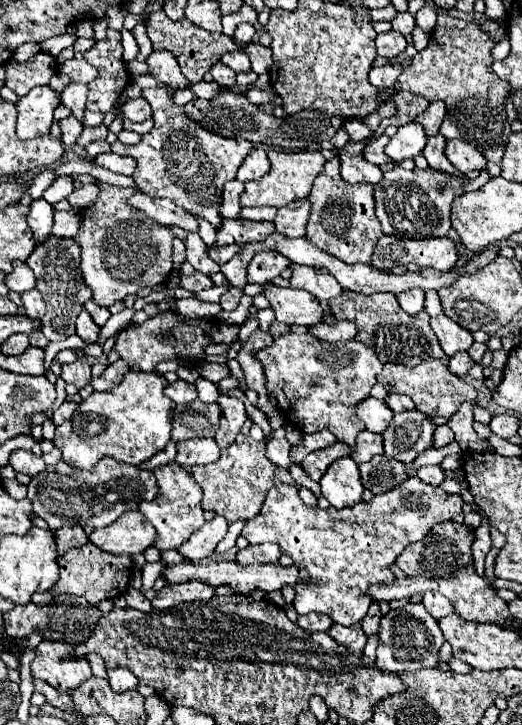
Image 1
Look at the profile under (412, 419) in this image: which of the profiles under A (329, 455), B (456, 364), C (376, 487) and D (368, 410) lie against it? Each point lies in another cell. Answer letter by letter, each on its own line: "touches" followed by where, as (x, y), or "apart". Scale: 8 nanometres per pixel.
A: apart
B: apart
C: touches (394, 458)
D: touches (390, 423)

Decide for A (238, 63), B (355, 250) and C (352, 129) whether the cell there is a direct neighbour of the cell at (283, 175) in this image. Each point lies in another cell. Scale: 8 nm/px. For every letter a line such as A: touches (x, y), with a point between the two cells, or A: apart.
A: apart
B: touches (315, 177)
C: apart

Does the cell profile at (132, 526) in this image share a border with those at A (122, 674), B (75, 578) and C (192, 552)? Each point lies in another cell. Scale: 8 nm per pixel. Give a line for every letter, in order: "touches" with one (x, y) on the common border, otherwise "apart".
A: apart
B: touches (107, 551)
C: apart

